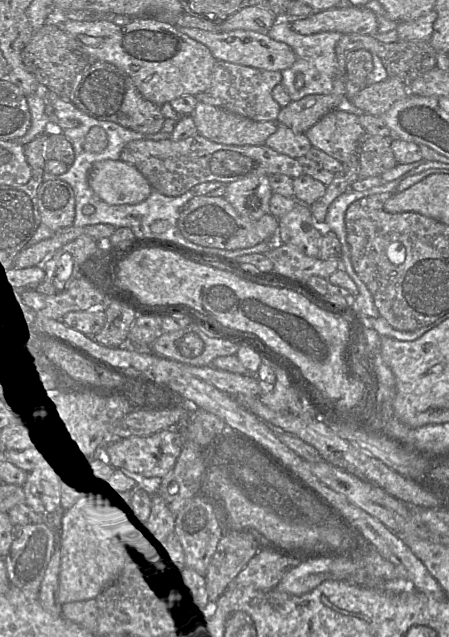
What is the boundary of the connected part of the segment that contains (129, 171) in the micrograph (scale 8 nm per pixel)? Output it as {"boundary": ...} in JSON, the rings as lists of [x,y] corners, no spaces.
{"boundary":[[[119,160],[95,163],[88,175],[94,193],[109,205],[135,205],[153,191],[142,173],[133,165]]]}

